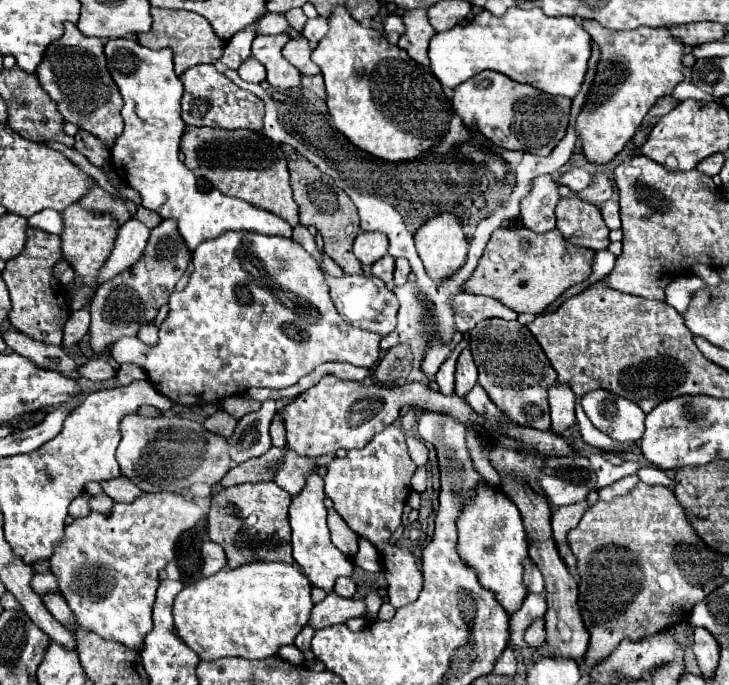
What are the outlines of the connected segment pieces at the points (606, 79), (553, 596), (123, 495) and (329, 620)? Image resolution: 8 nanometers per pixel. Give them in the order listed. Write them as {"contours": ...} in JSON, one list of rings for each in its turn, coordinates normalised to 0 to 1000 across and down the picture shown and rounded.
{"contours":[[[[801,29],[798,41],[809,47],[823,67],[826,85],[820,93],[815,126],[801,158],[818,158],[801,175],[790,178],[793,201],[798,204],[801,228],[818,239],[834,239],[881,181],[889,161],[903,143],[922,137],[925,126],[938,117],[936,82],[938,64],[922,58],[914,41],[872,41],[872,44],[834,44],[823,32]]],[[[697,701],[689,707],[691,718],[697,721],[697,727],[711,739],[719,771],[722,771],[722,785],[724,785],[724,812],[733,818],[733,823],[741,829],[746,847],[749,847],[749,876],[752,876],[752,893],[749,893],[749,926],[752,926],[752,943],[757,949],[760,958],[779,958],[785,964],[798,966],[804,958],[804,946],[807,946],[807,920],[798,908],[796,891],[793,891],[793,855],[790,847],[779,838],[768,809],[765,809],[765,797],[757,785],[757,768],[754,768],[754,736],[746,724],[733,721],[733,715]]],[[[162,695],[162,698],[154,698],[154,701],[143,701],[137,707],[140,707],[140,715],[156,733],[181,733],[181,730],[187,730],[195,721],[195,715],[189,715],[173,695]]],[[[453,864],[439,882],[428,888],[425,896],[425,911],[439,920],[455,911],[475,908],[477,902],[488,899],[502,899],[502,879],[488,876],[488,873],[469,873],[461,864]]]]}

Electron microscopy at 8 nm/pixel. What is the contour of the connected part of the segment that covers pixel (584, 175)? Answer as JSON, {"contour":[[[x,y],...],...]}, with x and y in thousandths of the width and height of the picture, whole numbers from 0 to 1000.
{"contour":[[[787,245],[787,248],[776,251],[776,254],[768,254],[768,260],[765,260],[765,269],[774,269],[787,280],[801,277],[809,266],[812,266],[812,257],[798,245]]]}

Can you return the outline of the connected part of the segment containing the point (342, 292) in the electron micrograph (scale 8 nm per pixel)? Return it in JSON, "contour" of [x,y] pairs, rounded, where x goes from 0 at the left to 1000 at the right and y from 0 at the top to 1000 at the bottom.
{"contour":[[[447,400],[450,418],[453,418],[453,432],[458,438],[458,447],[464,458],[483,476],[494,476],[499,482],[516,485],[521,491],[535,488],[543,479],[543,455],[546,455],[546,438],[538,423],[529,420],[529,415],[516,406],[516,403],[469,403],[469,406],[455,406]]]}

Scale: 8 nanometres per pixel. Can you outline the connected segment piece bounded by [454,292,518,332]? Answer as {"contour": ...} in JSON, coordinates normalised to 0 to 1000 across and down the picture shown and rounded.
{"contour":[[[634,426],[631,432],[626,432],[623,450],[626,450],[626,482],[628,485],[647,482],[658,467],[669,467],[669,464],[708,467],[708,461],[711,461],[705,453],[694,450],[691,444],[686,444],[675,435],[653,432],[653,429],[642,429],[642,426]]]}

